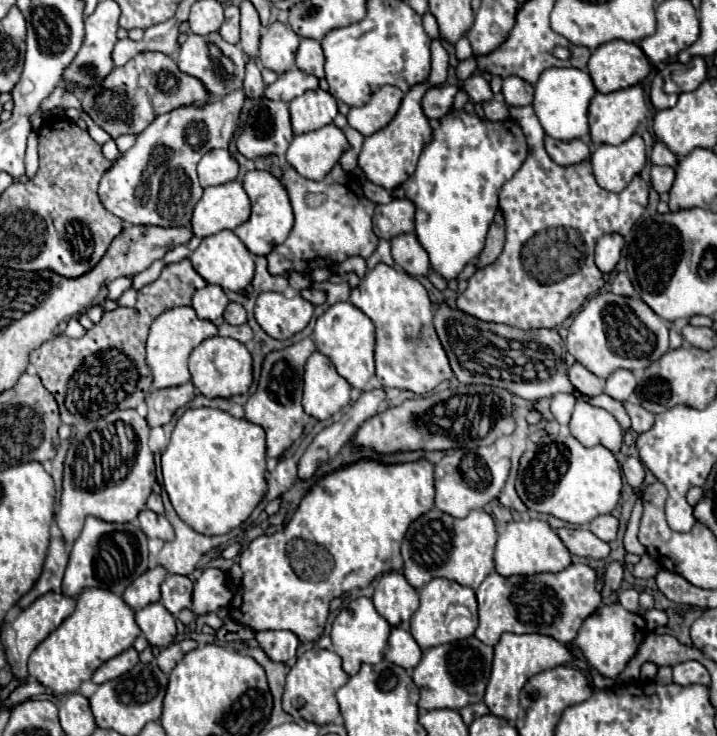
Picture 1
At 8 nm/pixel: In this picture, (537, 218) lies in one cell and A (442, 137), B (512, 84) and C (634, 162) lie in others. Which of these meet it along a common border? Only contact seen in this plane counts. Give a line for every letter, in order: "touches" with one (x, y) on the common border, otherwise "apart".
A: touches (523, 161)
B: touches (521, 106)
C: touches (602, 186)

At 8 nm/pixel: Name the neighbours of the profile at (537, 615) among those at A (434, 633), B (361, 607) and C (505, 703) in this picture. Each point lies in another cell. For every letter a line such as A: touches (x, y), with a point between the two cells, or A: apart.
A: touches (476, 603)
B: apart
C: touches (529, 633)

